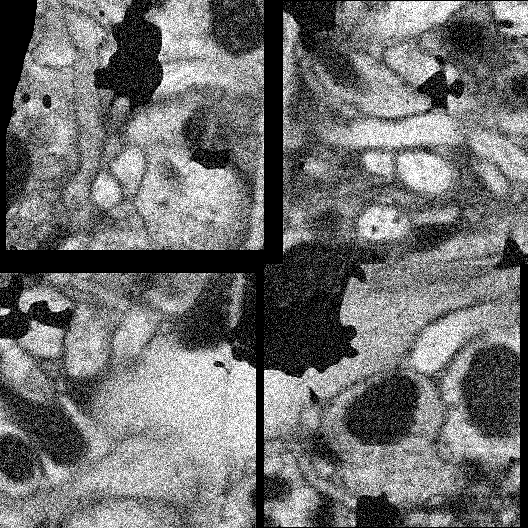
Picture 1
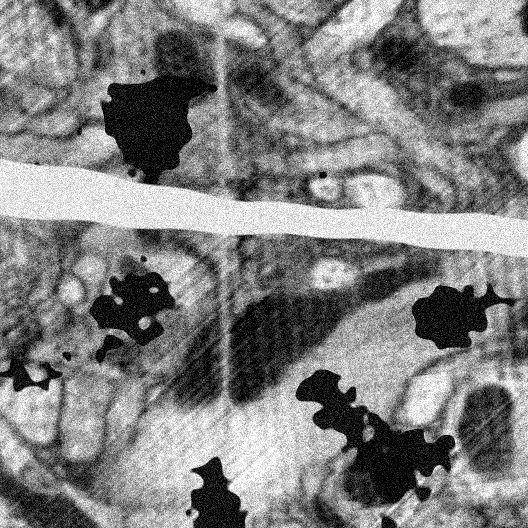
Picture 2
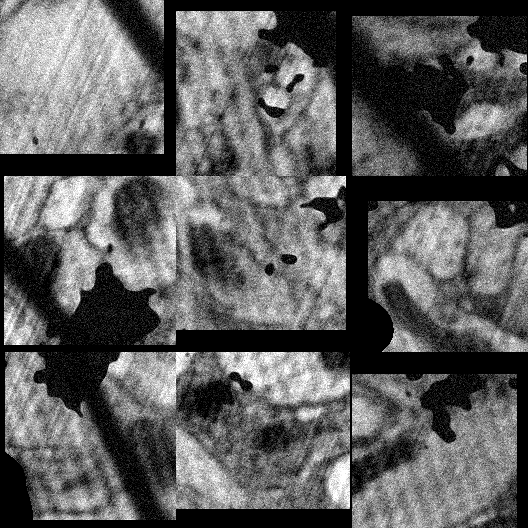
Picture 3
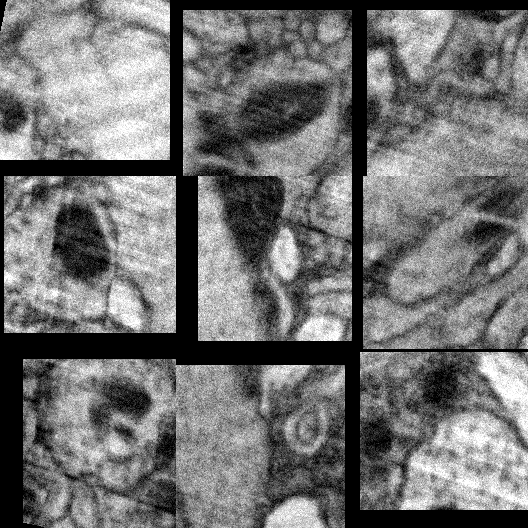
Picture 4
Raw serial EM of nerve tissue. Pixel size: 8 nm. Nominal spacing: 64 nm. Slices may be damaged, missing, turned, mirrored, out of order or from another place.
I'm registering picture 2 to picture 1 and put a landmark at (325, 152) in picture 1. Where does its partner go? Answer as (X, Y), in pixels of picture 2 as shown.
(271, 183)

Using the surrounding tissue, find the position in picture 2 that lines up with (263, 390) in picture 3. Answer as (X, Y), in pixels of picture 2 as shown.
(465, 48)

